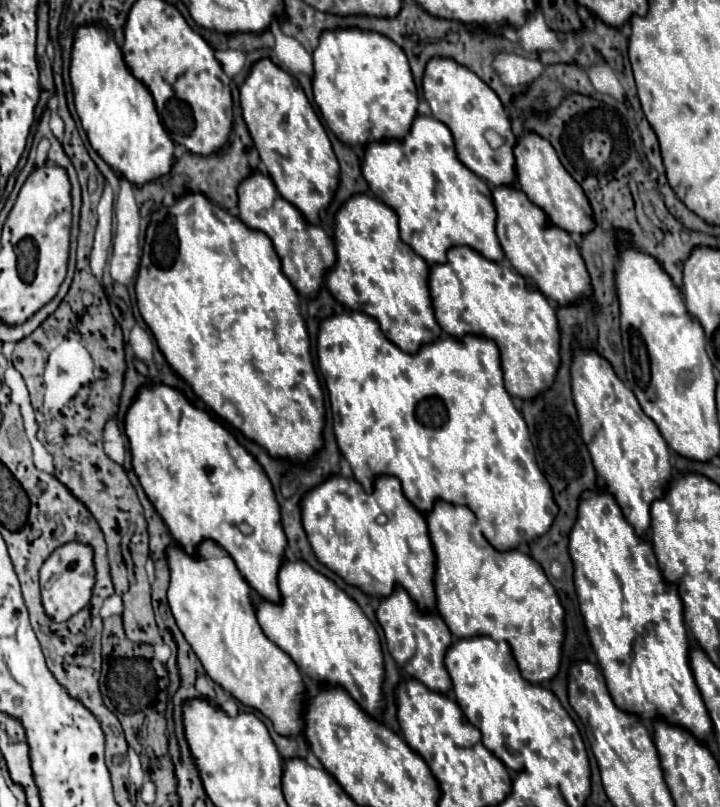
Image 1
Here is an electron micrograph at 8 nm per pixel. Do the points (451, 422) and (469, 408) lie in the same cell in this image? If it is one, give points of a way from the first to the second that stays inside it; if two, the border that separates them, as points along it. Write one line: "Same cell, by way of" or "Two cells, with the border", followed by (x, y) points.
Same cell, by way of (456, 414)

